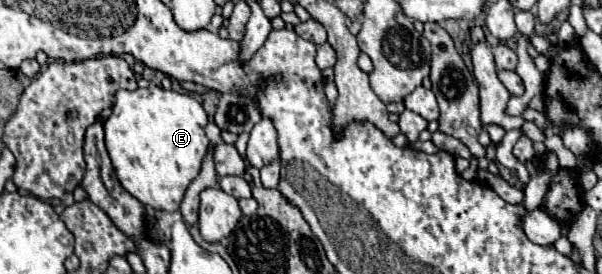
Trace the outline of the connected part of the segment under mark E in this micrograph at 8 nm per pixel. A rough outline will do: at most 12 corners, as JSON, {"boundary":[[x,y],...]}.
{"boundary":[[117,91],[103,131],[123,189],[177,211],[209,149],[205,109]]}

